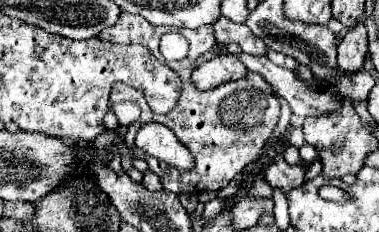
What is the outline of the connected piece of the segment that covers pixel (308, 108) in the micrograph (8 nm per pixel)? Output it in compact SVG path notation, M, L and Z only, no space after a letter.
M237 54L237 58L251 70L251 72L259 72L271 86L273 86L273 90L281 96L281 98L285 98L287 100L287 104L291 106L291 120L290 124L294 127L302 127L302 123L309 116L321 116L321 114L335 114L335 112L339 112L339 108L341 108L341 104L343 104L343 96L335 90L335 88L331 88L329 92L319 92L319 90L311 90L305 82L301 82L299 80L299 76L295 74L295 72L291 72L291 70L287 70L287 68L281 68L281 66L277 66L277 64L273 64L271 60L267 60L265 56L249 56L249 54Z

